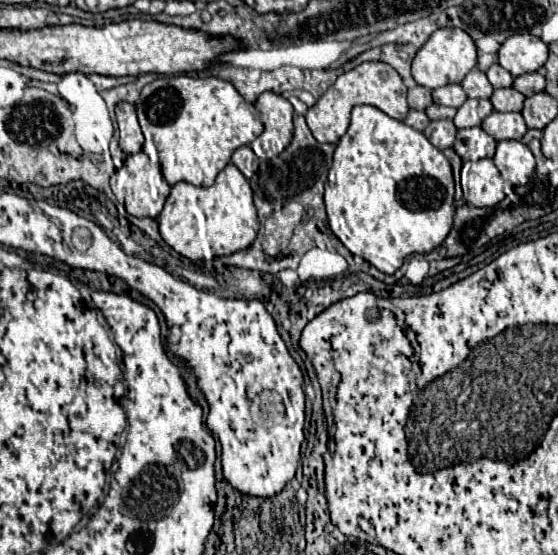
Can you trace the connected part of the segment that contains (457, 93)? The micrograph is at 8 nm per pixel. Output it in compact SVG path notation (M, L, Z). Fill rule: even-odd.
M444 85L432 91L436 105L448 105L448 107L460 107L466 101L466 93L460 85Z

